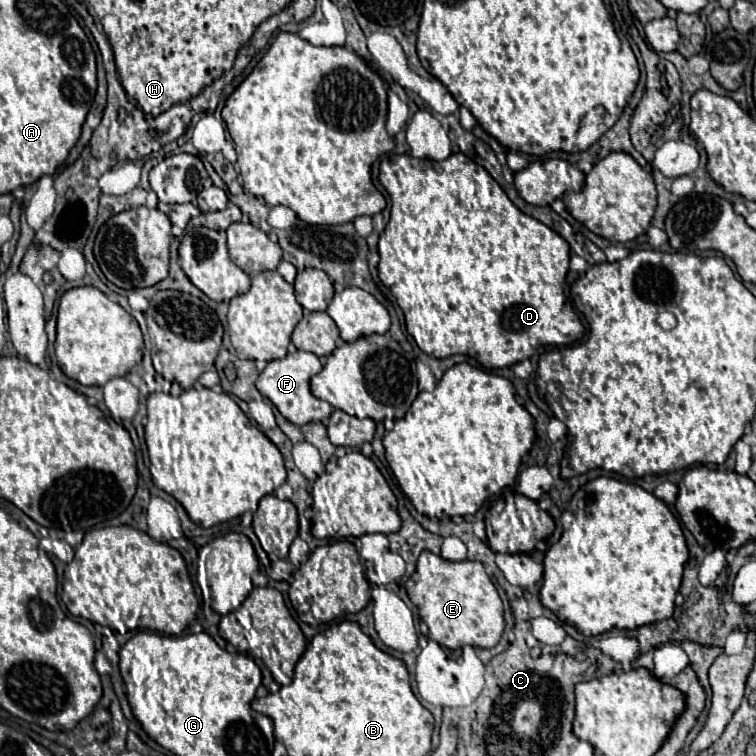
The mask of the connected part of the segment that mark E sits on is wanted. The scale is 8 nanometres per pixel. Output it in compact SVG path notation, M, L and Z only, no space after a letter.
M424 550L418 558L416 572L406 580L406 592L408 598L412 600L414 606L418 606L420 618L428 626L428 638L438 642L440 646L446 648L462 648L466 644L474 648L492 648L502 632L504 632L504 610L502 610L502 600L496 592L496 586L488 578L484 564L482 562L472 562L472 560L462 560L462 562L450 562L444 560L428 550Z

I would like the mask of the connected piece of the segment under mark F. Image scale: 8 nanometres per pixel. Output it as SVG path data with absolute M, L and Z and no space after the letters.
M296 350L294 354L288 354L280 360L272 360L268 362L268 366L264 368L264 372L258 376L258 390L262 396L266 396L284 418L288 418L294 424L306 424L306 422L320 422L324 418L330 416L332 406L328 402L318 400L316 396L312 396L310 392L310 378L312 374L318 374L322 370L322 364L318 360L316 354L310 352L302 352Z

